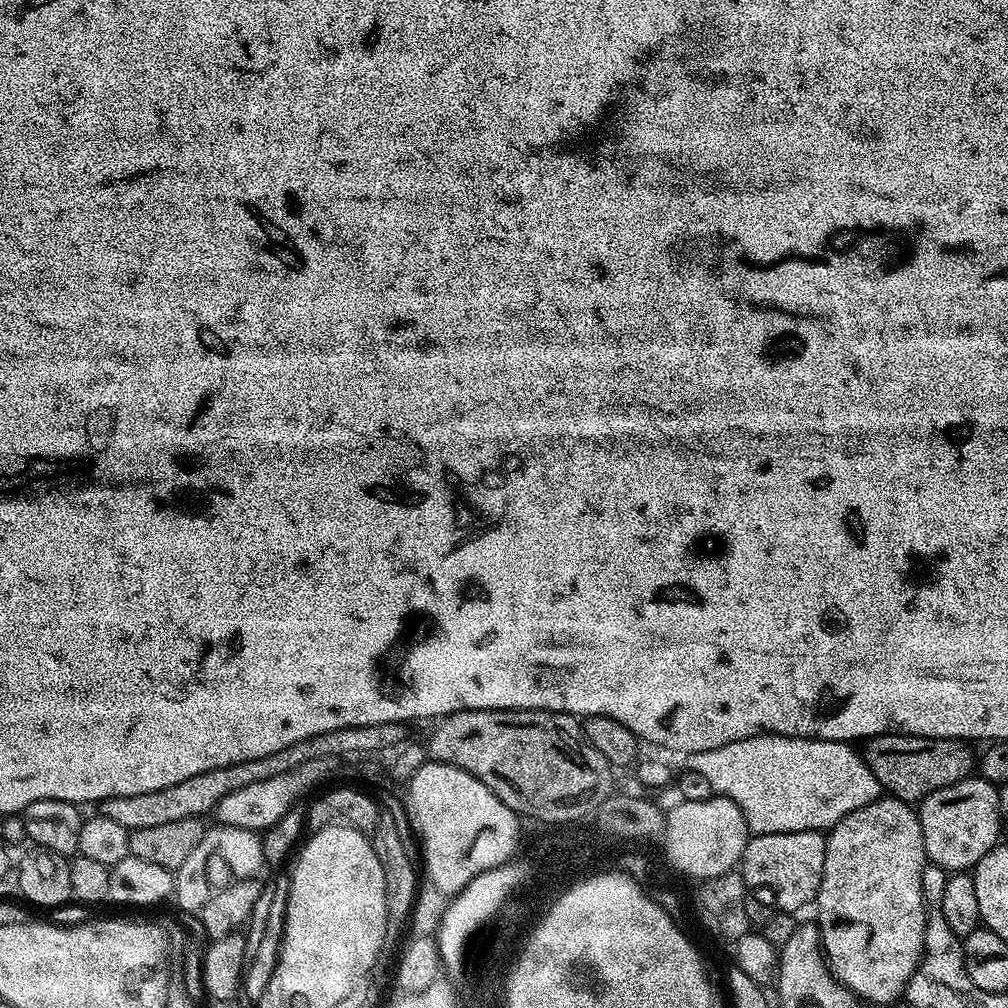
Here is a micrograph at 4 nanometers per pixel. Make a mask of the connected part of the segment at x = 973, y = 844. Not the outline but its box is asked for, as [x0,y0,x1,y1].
[918,774,1002,874]

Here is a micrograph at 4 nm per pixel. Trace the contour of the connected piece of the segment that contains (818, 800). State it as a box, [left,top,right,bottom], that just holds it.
[686,734,881,836]

